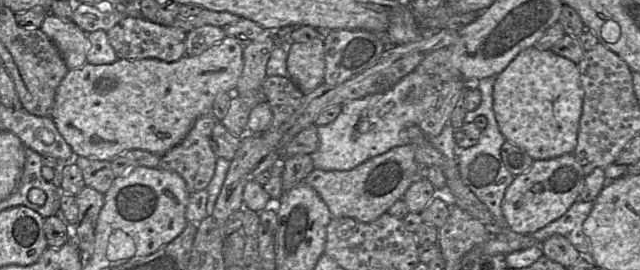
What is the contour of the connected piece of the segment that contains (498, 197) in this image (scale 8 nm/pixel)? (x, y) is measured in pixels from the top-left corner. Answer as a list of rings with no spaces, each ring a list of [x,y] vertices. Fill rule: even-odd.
[[[486,77],[478,80],[473,84],[481,92],[481,103],[473,111],[468,111],[464,118],[465,123],[472,123],[478,116],[487,118],[487,126],[481,131],[479,141],[476,145],[458,149],[457,161],[462,182],[471,190],[471,192],[489,209],[494,218],[494,228],[490,228],[491,235],[500,234],[506,229],[506,219],[501,210],[502,200],[507,188],[514,180],[512,175],[501,159],[501,147],[506,138],[501,133],[493,111],[493,87],[495,77]]]

